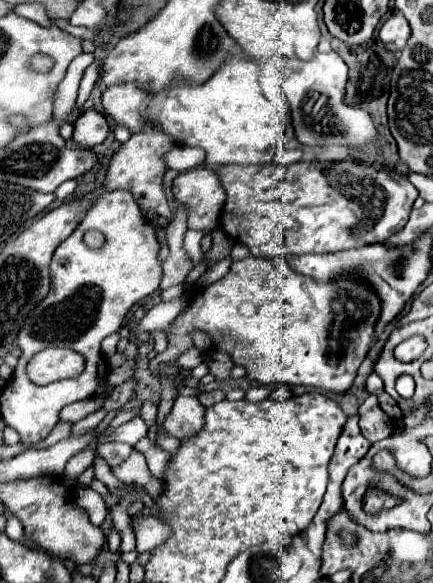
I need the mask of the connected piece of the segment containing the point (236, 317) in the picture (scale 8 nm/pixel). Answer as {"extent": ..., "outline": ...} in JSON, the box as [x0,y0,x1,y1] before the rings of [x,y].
{"extent":[156,256,380,396],"outline":[[[248,256],[246,260],[232,262],[230,272],[222,280],[204,286],[194,294],[190,308],[174,320],[168,348],[156,356],[156,362],[166,364],[176,360],[192,346],[190,332],[200,328],[212,336],[214,348],[228,352],[234,364],[244,366],[248,378],[258,380],[260,384],[312,386],[340,396],[350,390],[356,372],[366,358],[376,312],[380,312],[380,304],[376,304],[376,296],[372,296],[364,284],[352,284],[352,280],[340,280],[340,284],[316,284],[314,280],[292,272],[284,258]]]}

